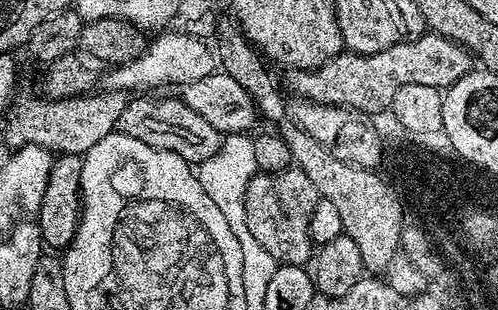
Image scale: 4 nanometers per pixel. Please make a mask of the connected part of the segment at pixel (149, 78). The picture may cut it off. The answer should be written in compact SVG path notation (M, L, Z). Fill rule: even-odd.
M183 30L165 32L158 34L163 36L151 39L136 59L119 63L111 72L109 69L104 80L105 87L110 90L146 87L142 89L150 90L153 84L162 84L165 80L175 86L181 86L216 71L216 52L209 43L200 42L198 38L190 36Z

